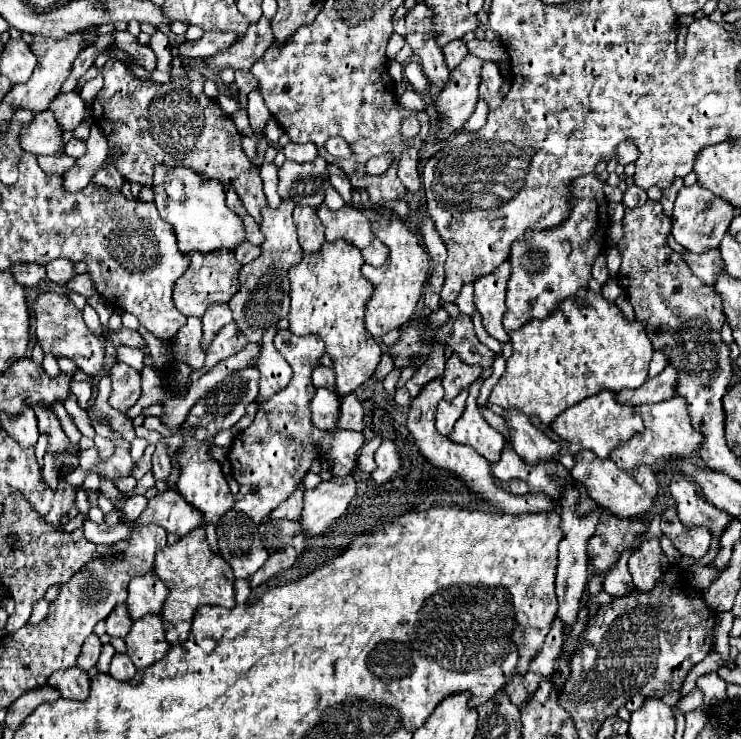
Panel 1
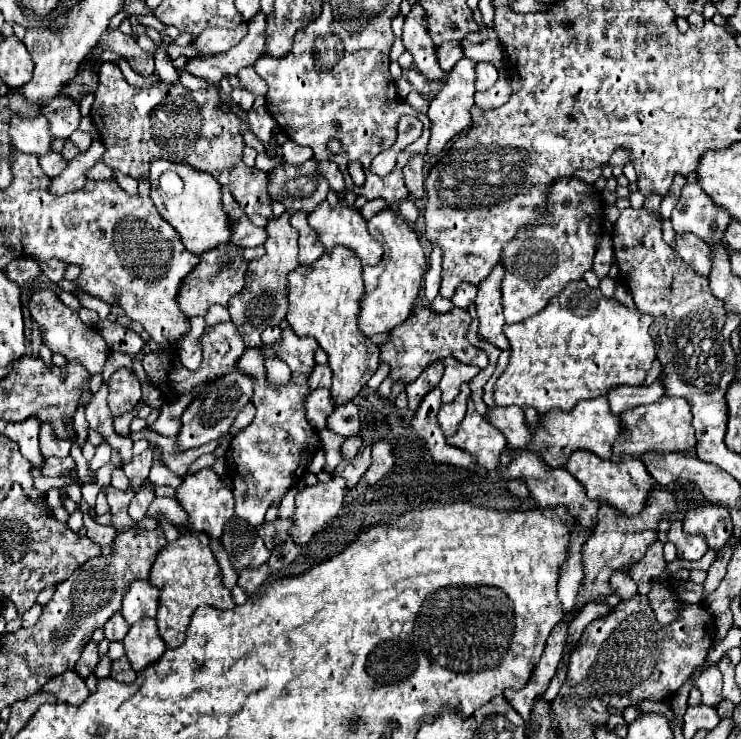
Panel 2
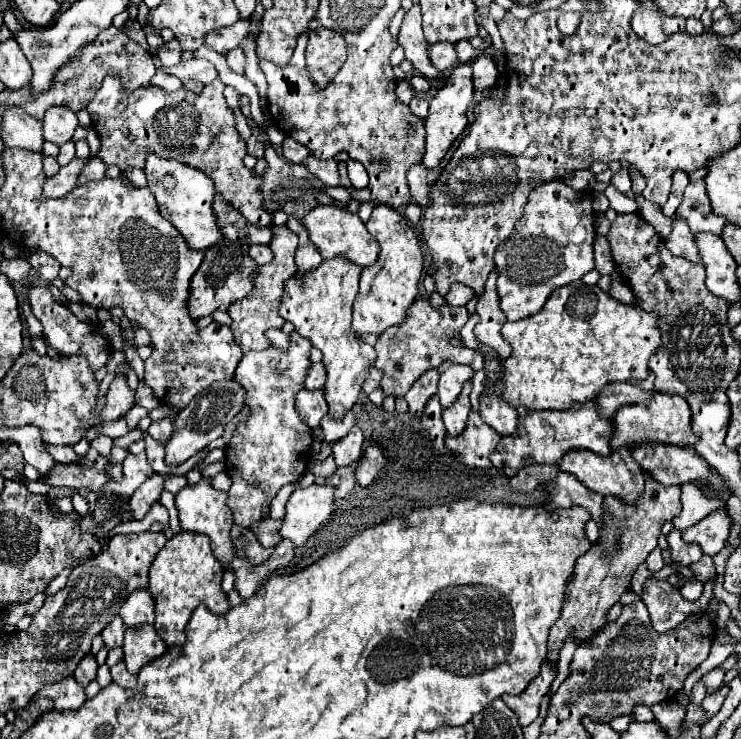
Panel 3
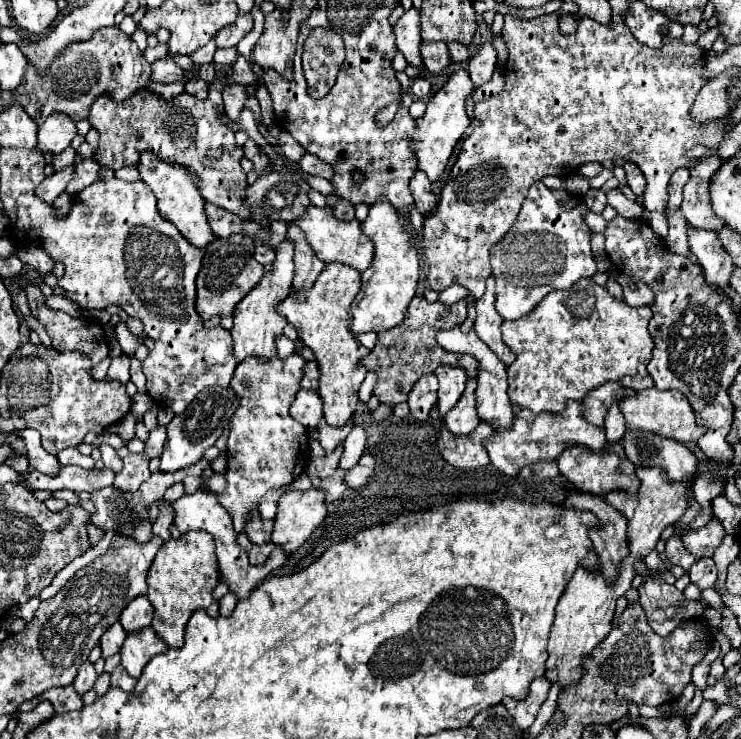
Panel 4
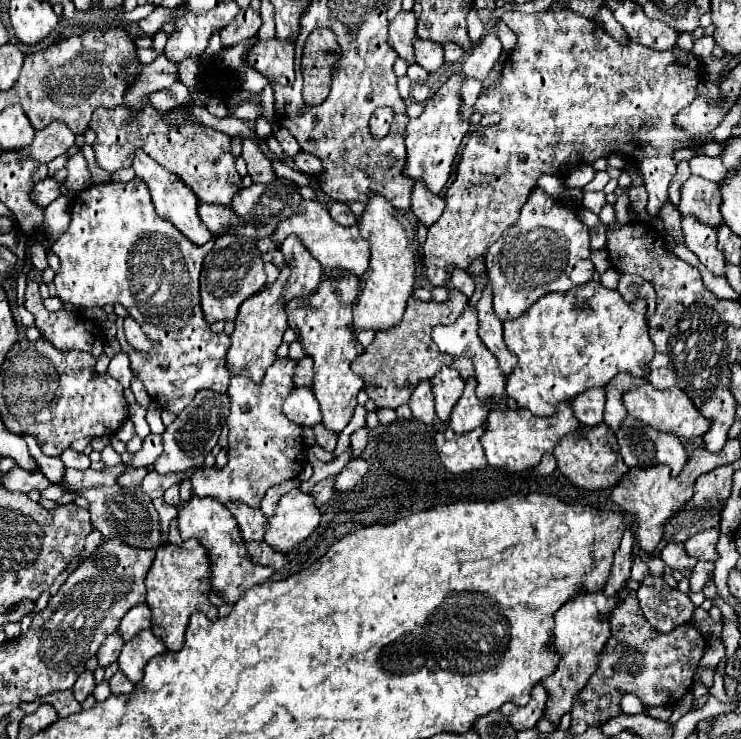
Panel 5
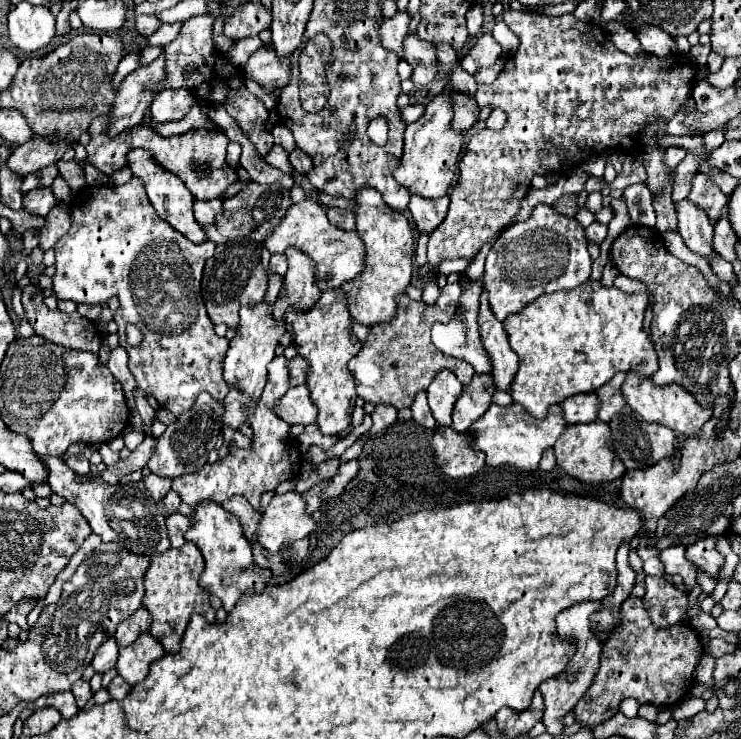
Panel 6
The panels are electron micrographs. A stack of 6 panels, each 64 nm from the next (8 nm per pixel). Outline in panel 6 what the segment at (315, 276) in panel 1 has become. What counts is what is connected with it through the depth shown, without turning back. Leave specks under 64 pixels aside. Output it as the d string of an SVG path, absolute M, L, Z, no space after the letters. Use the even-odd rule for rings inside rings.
M340 288L322 292L320 300L308 312L288 312L286 330L292 334L292 344L296 344L298 354L308 360L308 390L318 406L318 426L322 434L340 434L350 426L350 416L356 406L356 382L348 370L350 358L354 358L362 344L352 332L352 320L348 312L348 300Z

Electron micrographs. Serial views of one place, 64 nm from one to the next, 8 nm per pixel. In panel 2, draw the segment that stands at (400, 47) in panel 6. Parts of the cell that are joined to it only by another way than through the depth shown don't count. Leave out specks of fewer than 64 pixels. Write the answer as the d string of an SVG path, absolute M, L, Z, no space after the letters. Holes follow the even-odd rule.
M414 4L410 14L406 16L404 22L404 34L402 34L402 42L406 46L408 52L412 52L414 56L414 64L416 68L428 78L428 80L444 80L446 74L440 68L438 60L436 60L436 46L432 44L430 36L428 36L428 20L426 20L426 12L420 4Z

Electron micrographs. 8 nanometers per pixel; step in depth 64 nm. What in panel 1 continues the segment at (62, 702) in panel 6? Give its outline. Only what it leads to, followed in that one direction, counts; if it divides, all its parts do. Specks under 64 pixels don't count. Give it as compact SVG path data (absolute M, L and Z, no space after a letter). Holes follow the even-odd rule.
M78 666L54 672L48 678L48 684L54 688L60 688L62 698L70 698L70 700L86 700L88 698L90 680L88 680L88 674Z

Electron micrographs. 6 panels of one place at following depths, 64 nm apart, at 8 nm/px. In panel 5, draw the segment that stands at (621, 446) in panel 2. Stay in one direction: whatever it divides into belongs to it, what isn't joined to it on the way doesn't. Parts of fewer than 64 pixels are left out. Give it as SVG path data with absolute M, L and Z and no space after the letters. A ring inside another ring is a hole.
M646 384L646 386L640 386L640 388L624 392L622 402L626 406L628 416L634 416L644 426L674 434L674 436L678 436L684 442L688 442L692 438L698 438L698 436L704 436L708 432L708 428L710 428L710 422L696 410L692 400L680 388L656 390L652 384Z

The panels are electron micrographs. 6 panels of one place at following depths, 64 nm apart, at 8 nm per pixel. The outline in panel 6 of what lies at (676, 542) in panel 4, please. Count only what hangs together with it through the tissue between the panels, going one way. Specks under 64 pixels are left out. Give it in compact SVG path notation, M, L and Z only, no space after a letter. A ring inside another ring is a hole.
M672 546L672 548L666 548L662 554L660 554L660 560L664 562L664 568L666 568L666 574L680 574L684 578L684 584L688 588L692 588L696 584L696 566L692 562L688 562L686 554L684 554L684 546Z

